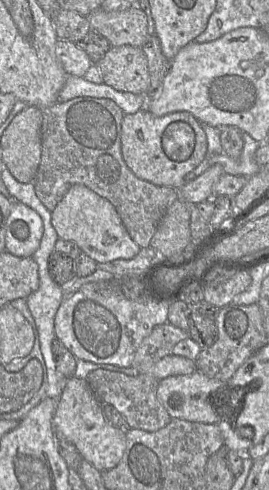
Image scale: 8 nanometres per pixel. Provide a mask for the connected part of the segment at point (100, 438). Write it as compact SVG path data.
M75 376L64 381L64 388L57 400L53 416L54 432L60 433L72 443L82 459L99 472L114 468L121 460L126 448L126 429L111 425L102 411L102 403L86 382Z

